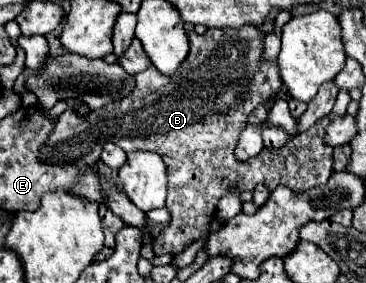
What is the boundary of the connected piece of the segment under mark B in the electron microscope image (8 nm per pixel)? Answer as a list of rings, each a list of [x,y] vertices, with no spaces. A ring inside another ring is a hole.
[[[254,26],[244,28],[212,28],[204,36],[198,36],[196,32],[190,32],[190,54],[180,64],[176,74],[164,76],[156,68],[148,68],[146,72],[136,74],[136,88],[122,100],[112,102],[96,112],[90,112],[88,116],[76,116],[72,110],[62,112],[58,118],[58,124],[50,132],[44,148],[40,150],[40,162],[54,164],[54,166],[94,166],[98,162],[98,156],[106,142],[114,142],[126,152],[134,150],[152,150],[162,156],[166,168],[168,168],[168,198],[166,208],[172,212],[172,220],[166,230],[158,234],[154,240],[154,252],[160,254],[178,254],[186,246],[190,246],[200,236],[208,234],[210,220],[214,218],[218,200],[228,192],[230,186],[238,184],[242,190],[254,190],[256,184],[268,186],[268,190],[274,190],[276,186],[284,184],[294,192],[306,192],[314,186],[324,184],[332,170],[334,148],[326,144],[326,128],[330,124],[330,118],[324,116],[304,134],[290,140],[280,150],[264,148],[258,156],[250,158],[248,164],[242,164],[234,158],[234,146],[240,136],[240,132],[246,128],[248,114],[262,102],[270,100],[272,94],[280,90],[280,74],[278,64],[272,60],[262,60],[262,44],[264,34]]]

